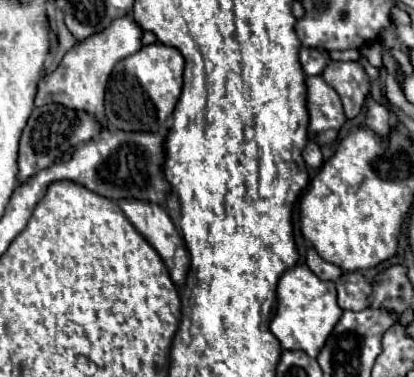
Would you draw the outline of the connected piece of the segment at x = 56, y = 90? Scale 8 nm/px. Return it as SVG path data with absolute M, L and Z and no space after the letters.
M121 17L117 21L113 21L113 25L109 25L109 29L105 29L105 33L97 33L93 37L89 37L89 41L81 41L77 43L59 63L59 67L51 73L45 75L41 79L41 85L37 89L37 97L35 97L35 105L43 105L49 101L77 109L77 111L85 111L91 117L95 117L97 123L103 125L105 129L105 111L103 111L103 99L105 99L105 87L107 87L107 79L109 73L113 69L113 65L135 53L137 49L141 49L141 29L137 27L137 23L129 17Z

